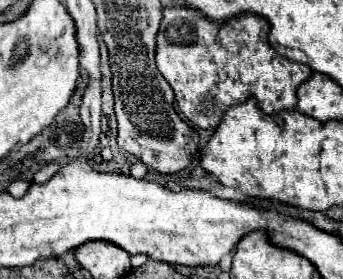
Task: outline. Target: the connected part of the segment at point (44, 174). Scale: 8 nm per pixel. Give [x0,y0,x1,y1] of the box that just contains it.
[33,163,59,183]

